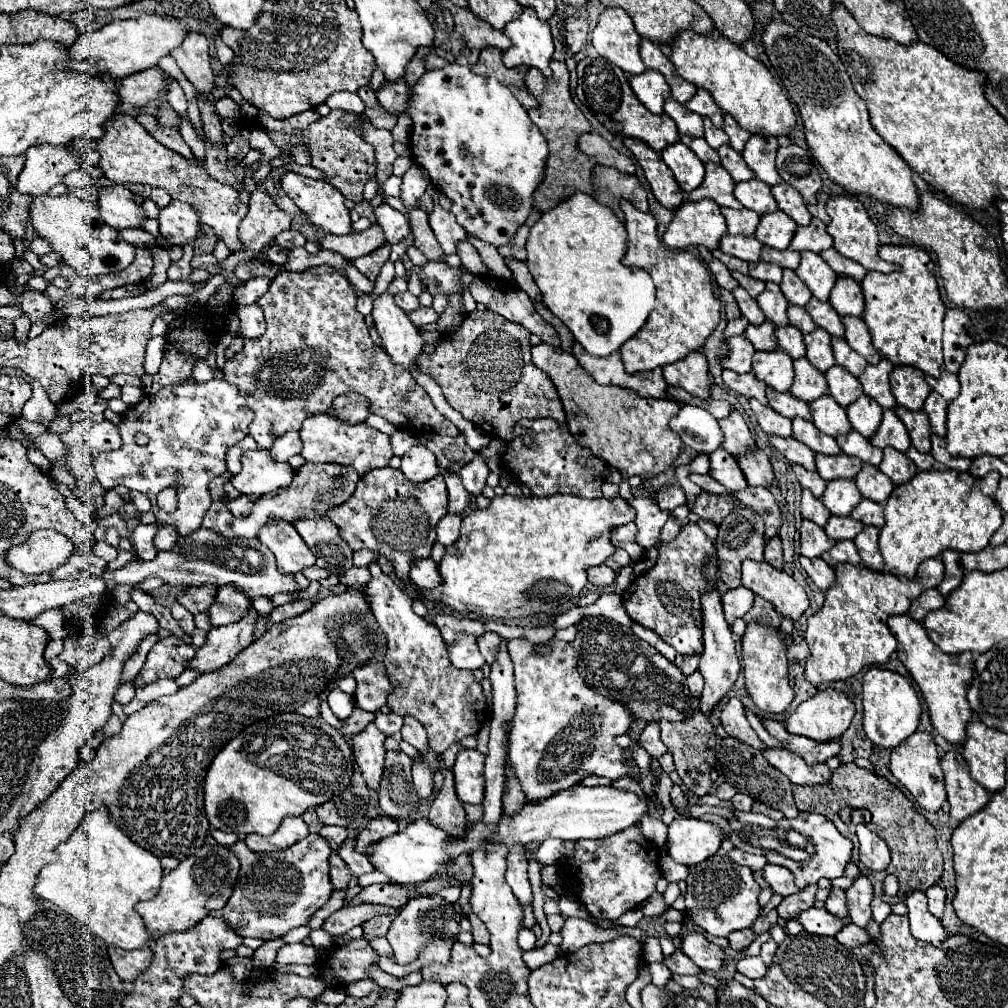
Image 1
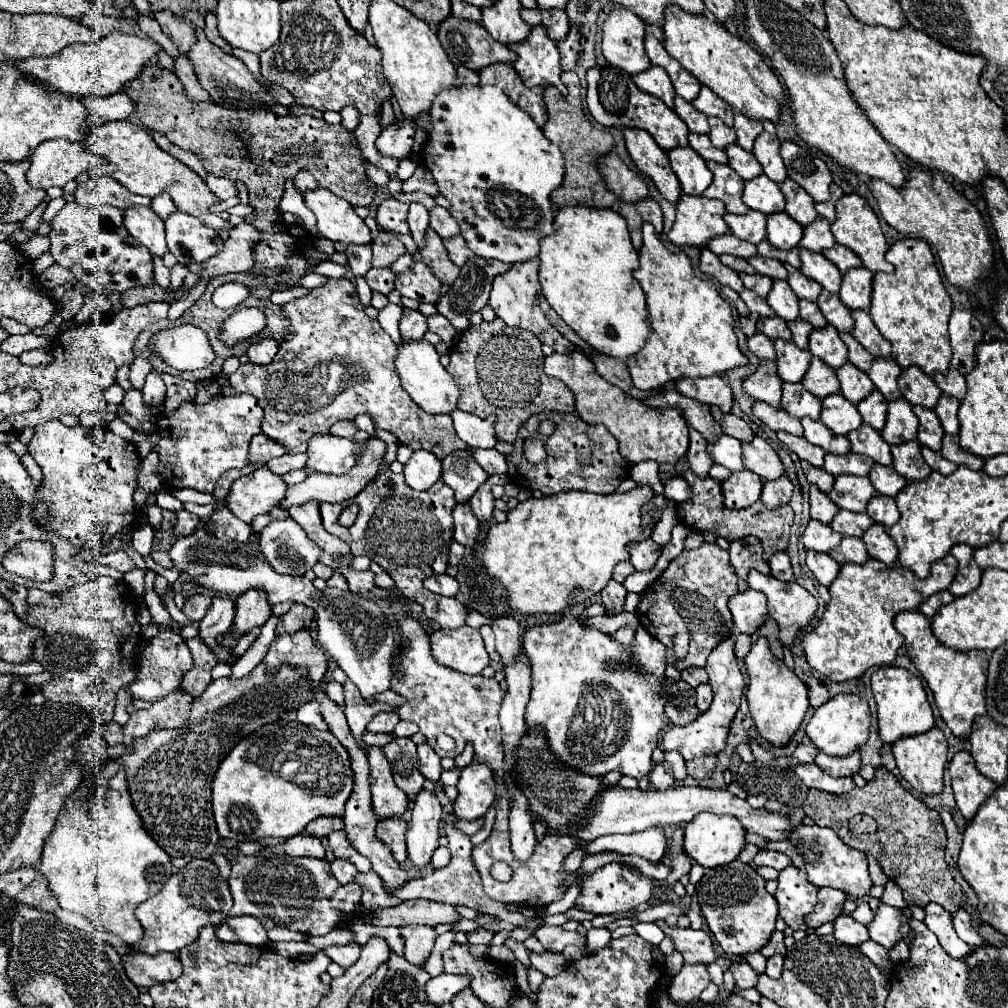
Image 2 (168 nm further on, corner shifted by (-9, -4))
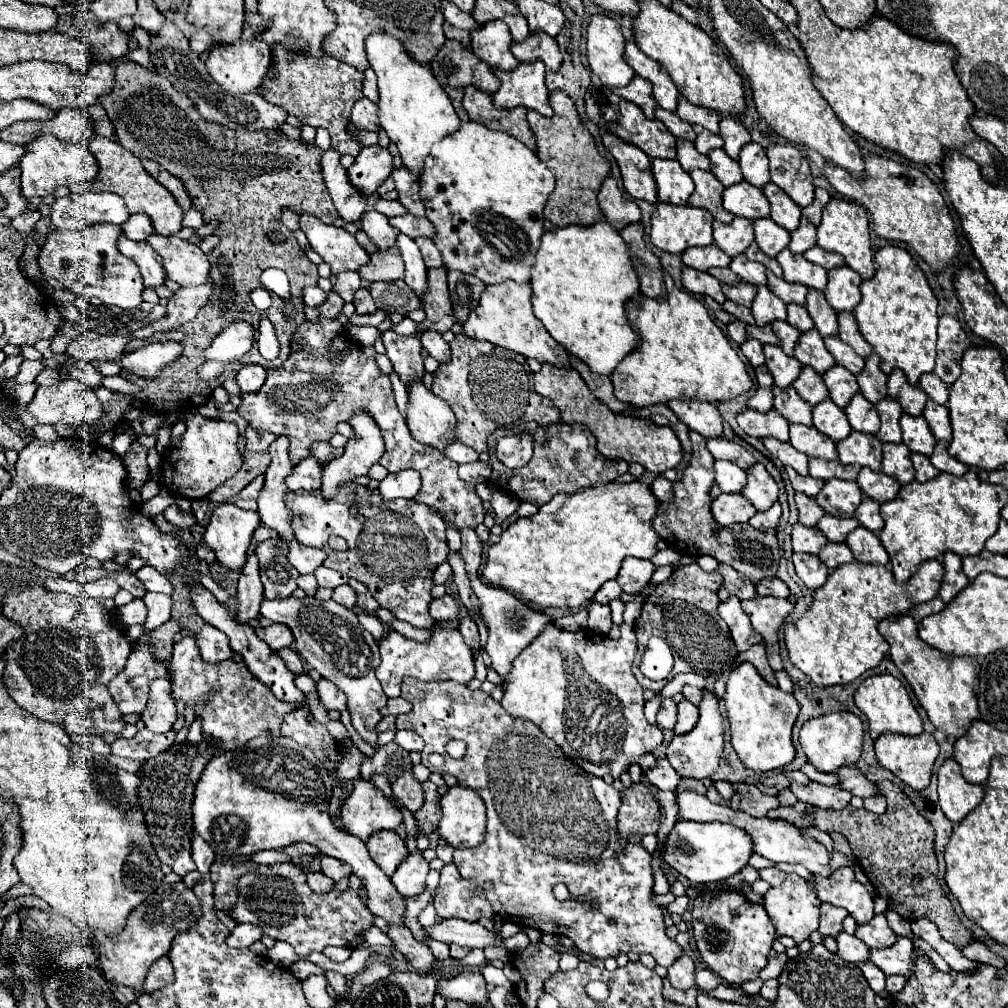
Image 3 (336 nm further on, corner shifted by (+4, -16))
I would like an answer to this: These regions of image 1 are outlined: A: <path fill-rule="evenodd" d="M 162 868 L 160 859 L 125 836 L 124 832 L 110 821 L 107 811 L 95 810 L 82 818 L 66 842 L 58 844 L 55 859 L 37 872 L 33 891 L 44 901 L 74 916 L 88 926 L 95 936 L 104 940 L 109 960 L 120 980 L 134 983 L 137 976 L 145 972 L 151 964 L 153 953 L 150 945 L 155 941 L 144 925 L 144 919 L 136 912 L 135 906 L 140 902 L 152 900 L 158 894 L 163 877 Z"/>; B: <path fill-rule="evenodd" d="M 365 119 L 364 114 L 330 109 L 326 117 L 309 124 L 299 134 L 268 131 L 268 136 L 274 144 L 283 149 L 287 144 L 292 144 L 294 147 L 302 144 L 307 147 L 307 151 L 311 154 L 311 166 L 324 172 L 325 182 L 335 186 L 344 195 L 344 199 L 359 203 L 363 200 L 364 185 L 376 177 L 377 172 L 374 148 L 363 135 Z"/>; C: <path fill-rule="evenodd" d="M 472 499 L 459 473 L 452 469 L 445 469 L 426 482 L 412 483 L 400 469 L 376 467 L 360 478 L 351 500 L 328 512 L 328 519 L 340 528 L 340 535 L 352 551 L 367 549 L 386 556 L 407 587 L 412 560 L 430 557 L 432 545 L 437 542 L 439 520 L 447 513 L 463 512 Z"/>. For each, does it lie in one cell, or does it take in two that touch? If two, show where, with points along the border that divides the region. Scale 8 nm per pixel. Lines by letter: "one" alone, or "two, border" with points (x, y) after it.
A: two, border (107, 945), (116, 945), (125, 950), (149, 946)
B: one
C: two, border (442, 474), (444, 486), (448, 494), (448, 512)

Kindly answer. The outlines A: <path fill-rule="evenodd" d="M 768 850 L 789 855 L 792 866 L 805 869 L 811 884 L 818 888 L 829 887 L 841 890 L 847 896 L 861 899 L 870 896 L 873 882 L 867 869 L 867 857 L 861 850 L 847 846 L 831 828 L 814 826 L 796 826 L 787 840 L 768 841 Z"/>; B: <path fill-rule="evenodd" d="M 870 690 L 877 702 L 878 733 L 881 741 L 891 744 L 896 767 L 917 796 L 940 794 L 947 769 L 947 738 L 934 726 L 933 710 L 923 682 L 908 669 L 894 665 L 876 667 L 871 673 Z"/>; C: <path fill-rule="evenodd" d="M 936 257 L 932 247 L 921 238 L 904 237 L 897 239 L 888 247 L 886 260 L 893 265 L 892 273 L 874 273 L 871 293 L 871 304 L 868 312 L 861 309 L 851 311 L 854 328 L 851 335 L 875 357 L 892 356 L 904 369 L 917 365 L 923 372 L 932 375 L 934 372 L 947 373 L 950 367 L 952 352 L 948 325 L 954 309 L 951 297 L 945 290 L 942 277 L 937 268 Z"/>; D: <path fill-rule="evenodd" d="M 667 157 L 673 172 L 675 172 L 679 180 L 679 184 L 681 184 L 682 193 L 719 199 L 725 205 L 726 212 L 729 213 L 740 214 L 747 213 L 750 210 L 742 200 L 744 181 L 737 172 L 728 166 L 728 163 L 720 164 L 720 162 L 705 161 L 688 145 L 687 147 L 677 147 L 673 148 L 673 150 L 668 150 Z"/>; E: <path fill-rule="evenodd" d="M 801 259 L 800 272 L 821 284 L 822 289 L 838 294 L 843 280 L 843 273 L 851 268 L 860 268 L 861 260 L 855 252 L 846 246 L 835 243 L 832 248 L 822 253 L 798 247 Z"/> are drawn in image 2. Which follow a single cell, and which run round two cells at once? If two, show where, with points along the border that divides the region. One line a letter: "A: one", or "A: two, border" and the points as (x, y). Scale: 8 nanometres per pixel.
A: one
B: two, border (934, 726), (921, 733), (899, 737), (891, 744)
C: two, border (868, 312), (877, 330), (890, 343), (891, 355)
D: two, border (706, 161), (706, 166), (712, 177), (709, 185), (702, 192), (703, 194)
E: two, border (821, 253), (832, 263), (842, 273)

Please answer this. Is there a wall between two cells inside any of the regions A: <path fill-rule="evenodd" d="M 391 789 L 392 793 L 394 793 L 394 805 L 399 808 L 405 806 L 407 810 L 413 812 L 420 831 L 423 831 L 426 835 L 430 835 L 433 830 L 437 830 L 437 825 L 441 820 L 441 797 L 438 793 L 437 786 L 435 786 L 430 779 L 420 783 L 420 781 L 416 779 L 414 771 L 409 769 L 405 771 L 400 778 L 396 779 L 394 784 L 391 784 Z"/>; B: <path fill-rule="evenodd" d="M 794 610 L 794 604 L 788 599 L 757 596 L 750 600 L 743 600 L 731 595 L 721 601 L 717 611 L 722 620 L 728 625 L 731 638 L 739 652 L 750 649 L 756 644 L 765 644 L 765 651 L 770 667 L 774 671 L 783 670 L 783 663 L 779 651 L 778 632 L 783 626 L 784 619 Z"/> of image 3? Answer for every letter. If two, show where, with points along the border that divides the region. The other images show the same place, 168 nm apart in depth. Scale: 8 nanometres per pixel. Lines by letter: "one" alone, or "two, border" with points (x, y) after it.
A: two, border (421, 782), (424, 799), (414, 813)
B: two, border (741, 601), (740, 604), (743, 611), (748, 616), (751, 625), (761, 636), (763, 642)

